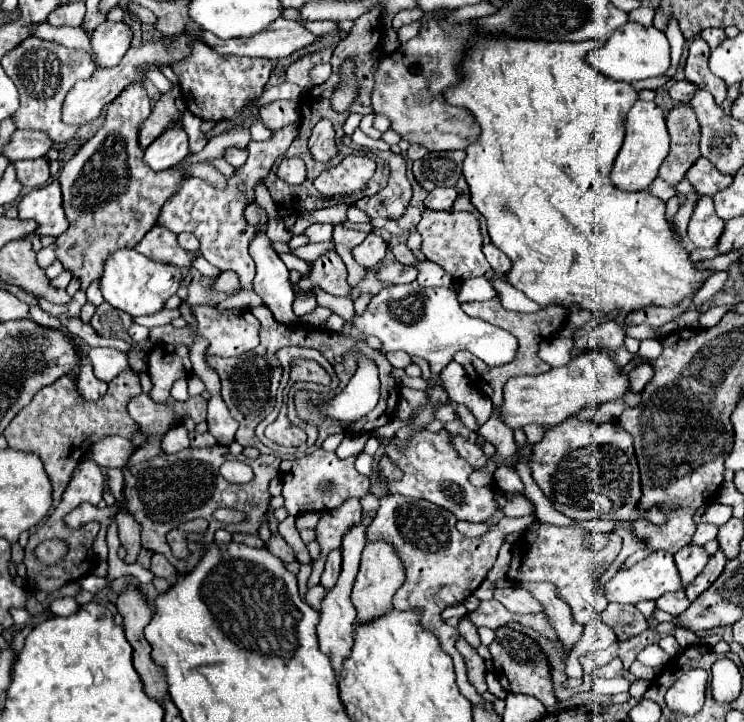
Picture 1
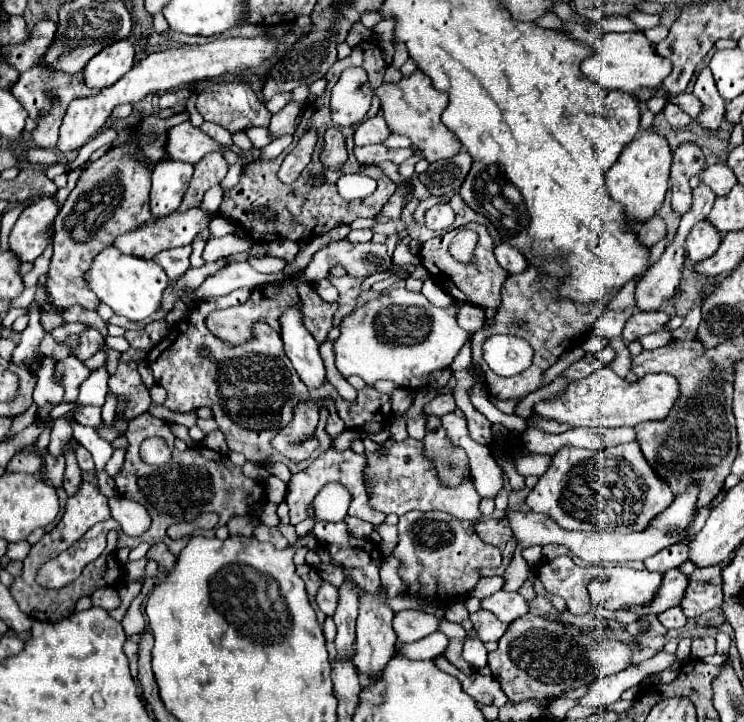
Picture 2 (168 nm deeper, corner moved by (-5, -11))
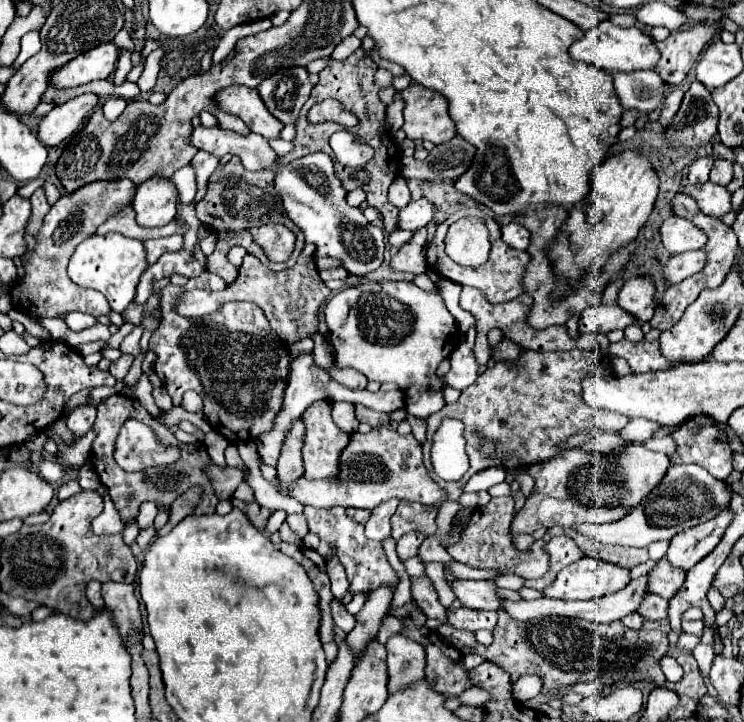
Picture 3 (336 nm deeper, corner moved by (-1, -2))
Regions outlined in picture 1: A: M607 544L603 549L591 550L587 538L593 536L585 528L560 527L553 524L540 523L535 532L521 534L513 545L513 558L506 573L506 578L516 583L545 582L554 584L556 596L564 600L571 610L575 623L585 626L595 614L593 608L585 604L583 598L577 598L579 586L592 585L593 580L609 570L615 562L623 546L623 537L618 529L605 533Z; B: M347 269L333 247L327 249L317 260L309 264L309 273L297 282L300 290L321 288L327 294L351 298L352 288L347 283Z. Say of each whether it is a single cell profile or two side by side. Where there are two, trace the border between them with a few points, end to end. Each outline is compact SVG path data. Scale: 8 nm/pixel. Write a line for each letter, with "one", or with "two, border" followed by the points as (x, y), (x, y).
A: one
B: one

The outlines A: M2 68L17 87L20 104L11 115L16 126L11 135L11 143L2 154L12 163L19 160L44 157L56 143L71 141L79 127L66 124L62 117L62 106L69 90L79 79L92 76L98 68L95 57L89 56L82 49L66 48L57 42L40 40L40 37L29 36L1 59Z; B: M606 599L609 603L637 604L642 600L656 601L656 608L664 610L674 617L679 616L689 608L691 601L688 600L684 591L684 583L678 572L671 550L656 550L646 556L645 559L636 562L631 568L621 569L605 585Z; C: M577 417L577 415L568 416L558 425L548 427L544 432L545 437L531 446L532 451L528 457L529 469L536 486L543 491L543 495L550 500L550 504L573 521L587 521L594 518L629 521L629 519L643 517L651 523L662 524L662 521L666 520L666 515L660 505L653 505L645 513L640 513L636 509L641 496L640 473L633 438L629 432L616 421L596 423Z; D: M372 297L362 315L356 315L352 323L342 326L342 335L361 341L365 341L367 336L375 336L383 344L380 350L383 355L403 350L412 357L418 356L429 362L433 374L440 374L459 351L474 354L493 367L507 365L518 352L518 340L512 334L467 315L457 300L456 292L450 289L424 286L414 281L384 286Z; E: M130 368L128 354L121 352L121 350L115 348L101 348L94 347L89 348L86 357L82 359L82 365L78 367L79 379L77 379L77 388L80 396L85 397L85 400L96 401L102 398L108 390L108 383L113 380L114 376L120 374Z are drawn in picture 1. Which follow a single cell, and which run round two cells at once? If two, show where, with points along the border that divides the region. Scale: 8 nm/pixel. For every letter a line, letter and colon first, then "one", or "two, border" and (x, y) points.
A: two, border (16, 129), (43, 129), (54, 144)
B: two, border (683, 590), (667, 591), (656, 601)
C: one
D: one
E: two, border (87, 356), (92, 365), (93, 372), (107, 383)

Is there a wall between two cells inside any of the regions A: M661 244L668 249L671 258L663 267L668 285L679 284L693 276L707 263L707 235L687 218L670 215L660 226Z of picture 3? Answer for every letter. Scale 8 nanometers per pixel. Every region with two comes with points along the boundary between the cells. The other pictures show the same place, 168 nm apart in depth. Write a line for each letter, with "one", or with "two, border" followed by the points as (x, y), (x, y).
A: two, border (704, 248), (699, 247), (671, 255)

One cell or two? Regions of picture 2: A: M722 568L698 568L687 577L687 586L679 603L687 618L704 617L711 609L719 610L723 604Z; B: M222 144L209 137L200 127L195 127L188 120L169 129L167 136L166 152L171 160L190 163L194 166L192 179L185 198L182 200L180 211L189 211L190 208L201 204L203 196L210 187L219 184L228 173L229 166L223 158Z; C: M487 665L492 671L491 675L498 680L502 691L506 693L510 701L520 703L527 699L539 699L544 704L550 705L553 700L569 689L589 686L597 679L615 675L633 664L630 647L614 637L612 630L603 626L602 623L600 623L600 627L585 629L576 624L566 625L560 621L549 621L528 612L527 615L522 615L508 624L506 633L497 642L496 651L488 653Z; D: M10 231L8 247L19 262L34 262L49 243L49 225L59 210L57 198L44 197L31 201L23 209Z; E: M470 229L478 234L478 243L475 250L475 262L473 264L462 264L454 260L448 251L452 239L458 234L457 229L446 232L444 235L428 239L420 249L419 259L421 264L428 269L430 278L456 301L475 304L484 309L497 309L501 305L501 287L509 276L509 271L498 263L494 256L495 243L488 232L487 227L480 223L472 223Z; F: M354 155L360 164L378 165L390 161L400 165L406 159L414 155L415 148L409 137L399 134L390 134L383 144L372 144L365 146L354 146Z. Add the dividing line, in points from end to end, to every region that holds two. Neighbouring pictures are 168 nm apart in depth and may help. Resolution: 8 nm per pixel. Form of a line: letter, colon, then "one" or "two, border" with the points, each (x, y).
A: one
B: two, border (222, 154), (208, 153), (194, 166)
C: one
D: one
E: one
F: two, border (383, 145), (397, 147), (411, 148)

